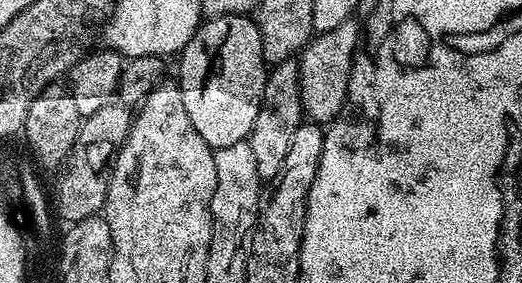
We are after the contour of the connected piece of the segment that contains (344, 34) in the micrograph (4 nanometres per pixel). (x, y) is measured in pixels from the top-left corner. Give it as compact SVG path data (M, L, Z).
M353 17L344 20L331 31L315 33L310 43L303 48L300 68L300 100L302 113L309 121L329 124L347 109L348 80L352 72L354 55L360 49L360 26Z

